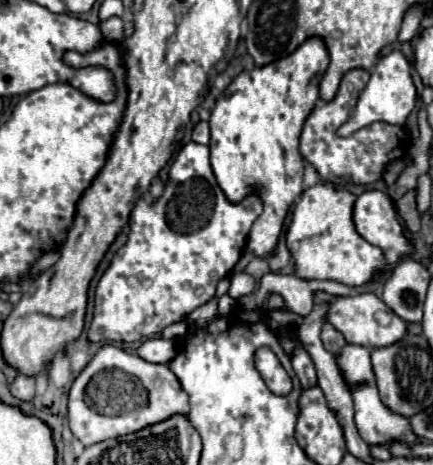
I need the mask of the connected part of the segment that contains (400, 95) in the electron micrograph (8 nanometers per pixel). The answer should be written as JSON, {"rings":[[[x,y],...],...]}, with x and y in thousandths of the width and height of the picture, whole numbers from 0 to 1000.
{"rings":[[[908,110],[889,123],[880,123],[880,131],[866,140],[857,170],[848,174],[838,200],[829,204],[824,226],[811,239],[801,273],[788,273],[783,290],[811,290],[815,282],[834,277],[838,269],[866,265],[866,260],[889,260],[889,265],[903,265],[903,269],[931,269],[940,247],[958,230],[958,213],[963,213],[963,196],[958,196],[958,183],[954,183],[954,170],[949,170],[949,140],[931,123],[931,114]]]}

